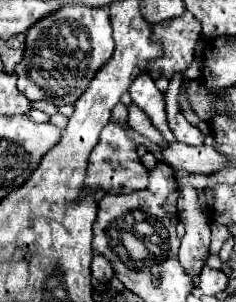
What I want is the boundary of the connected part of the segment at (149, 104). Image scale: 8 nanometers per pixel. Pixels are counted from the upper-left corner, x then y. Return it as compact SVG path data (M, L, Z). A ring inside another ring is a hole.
M139 76L133 84L131 84L131 90L129 90L131 98L133 98L133 104L137 104L145 114L147 118L151 120L151 124L161 130L163 138L167 142L173 142L175 136L171 134L171 130L167 128L167 112L165 112L165 98L163 94L157 90L155 82L151 76Z

